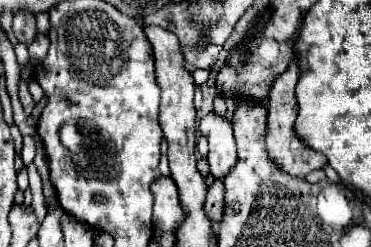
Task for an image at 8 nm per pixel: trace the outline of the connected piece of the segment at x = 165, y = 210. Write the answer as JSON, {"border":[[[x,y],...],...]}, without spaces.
{"border":[[[158,177],[150,191],[154,195],[154,227],[162,231],[176,231],[182,221],[182,207],[178,207],[178,189],[170,177]]]}

